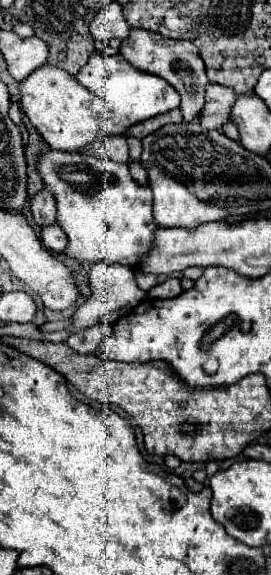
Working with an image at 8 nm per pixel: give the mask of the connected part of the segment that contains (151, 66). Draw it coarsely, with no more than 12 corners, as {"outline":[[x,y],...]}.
{"outline":[[131,30],[119,52],[181,94],[185,122],[205,102],[205,66],[193,42]]}

